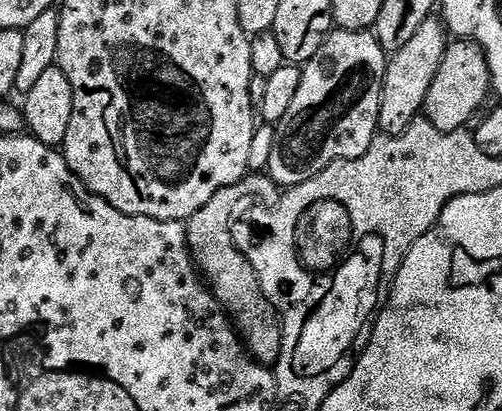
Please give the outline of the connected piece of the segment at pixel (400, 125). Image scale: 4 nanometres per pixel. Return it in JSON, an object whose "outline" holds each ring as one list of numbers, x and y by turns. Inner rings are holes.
{"outline":[[432,16,423,23,423,27,419,27,419,31,415,31,415,35,411,35,407,47,388,58,379,107,379,129,384,136,398,137,424,110,427,91,431,91,439,63,443,63,446,44,446,28,436,16]]}

